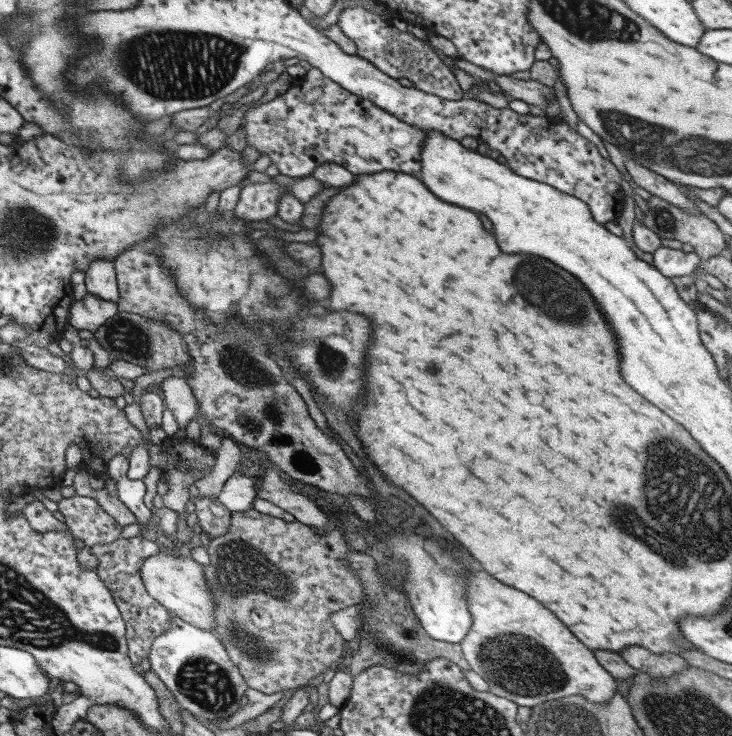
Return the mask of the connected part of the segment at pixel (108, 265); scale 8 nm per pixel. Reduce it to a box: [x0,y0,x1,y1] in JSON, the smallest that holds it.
[84,260,118,303]

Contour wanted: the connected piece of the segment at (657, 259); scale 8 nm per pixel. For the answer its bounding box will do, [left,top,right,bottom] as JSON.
[651,248,701,278]

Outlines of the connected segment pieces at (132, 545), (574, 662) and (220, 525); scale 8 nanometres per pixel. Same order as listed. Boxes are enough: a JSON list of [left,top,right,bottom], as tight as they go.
[[89,536,171,667],[459,571,615,708],[193,497,230,537]]

